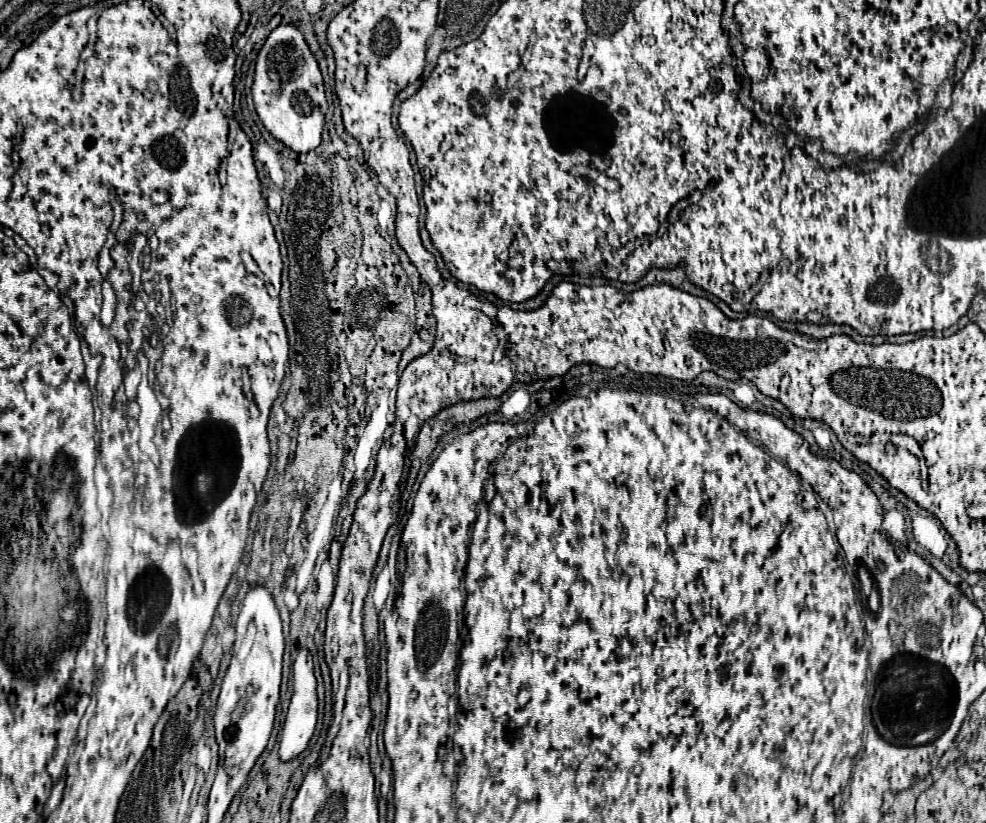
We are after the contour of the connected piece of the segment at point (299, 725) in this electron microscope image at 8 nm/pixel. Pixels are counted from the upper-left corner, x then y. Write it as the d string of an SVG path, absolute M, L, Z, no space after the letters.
M299 652L293 662L293 682L293 698L283 728L285 736L279 742L281 760L293 760L307 748L317 722L313 660L307 652Z

